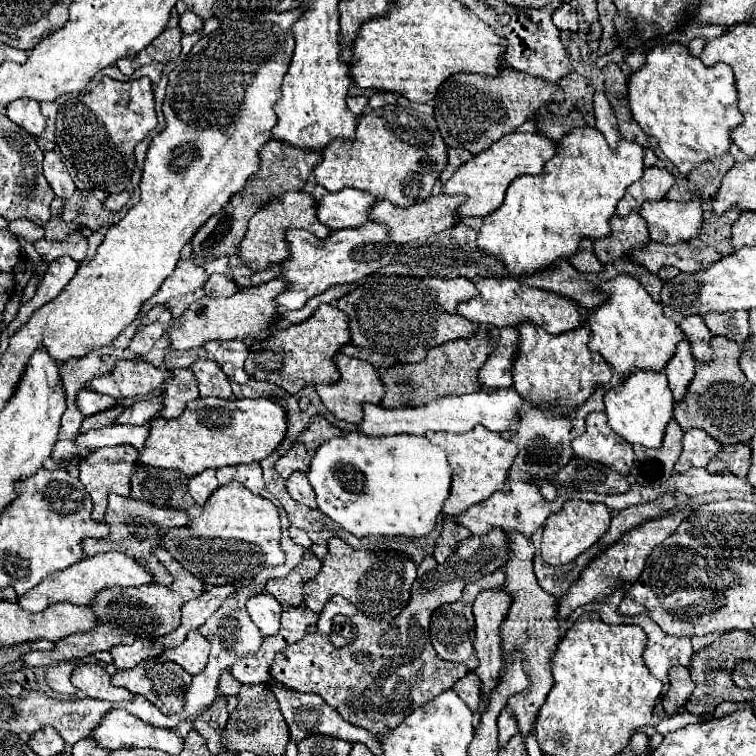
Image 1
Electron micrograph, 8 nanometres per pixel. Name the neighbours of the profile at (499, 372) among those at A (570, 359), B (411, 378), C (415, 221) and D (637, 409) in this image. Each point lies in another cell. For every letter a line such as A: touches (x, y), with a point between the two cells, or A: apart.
A: touches (514, 356)
B: touches (481, 367)
C: apart
D: apart

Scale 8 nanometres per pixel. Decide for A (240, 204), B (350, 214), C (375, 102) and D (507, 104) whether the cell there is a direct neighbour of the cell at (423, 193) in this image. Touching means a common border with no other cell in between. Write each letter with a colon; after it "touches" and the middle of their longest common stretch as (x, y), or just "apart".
A: touches (317, 163)
B: touches (356, 189)
C: touches (382, 106)
D: touches (439, 129)

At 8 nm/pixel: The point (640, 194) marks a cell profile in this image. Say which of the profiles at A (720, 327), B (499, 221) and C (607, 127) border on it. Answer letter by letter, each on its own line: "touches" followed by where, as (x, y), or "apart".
A: apart
B: touches (626, 188)
C: apart

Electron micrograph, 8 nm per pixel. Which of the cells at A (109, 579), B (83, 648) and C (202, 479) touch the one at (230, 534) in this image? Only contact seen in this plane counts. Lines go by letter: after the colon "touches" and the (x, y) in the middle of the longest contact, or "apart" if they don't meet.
A: apart
B: touches (183, 565)
C: touches (210, 495)

